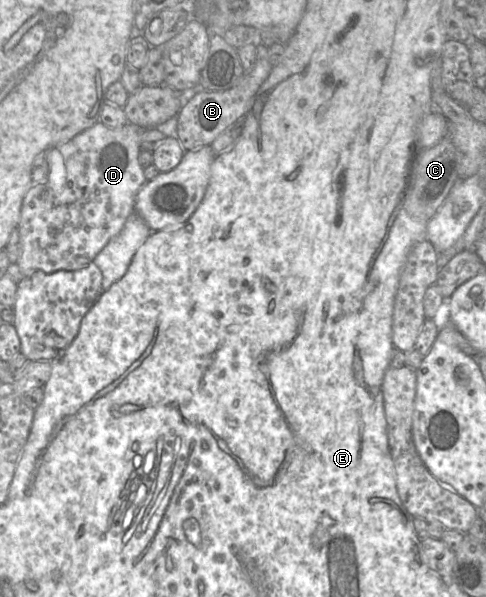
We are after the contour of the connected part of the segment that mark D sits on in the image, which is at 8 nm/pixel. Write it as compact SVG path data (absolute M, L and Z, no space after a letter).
M97 122L45 152L47 177L36 186L29 185L19 213L20 278L35 272L79 270L121 231L135 211L136 196L147 181L138 158L144 131L131 123L109 128Z

